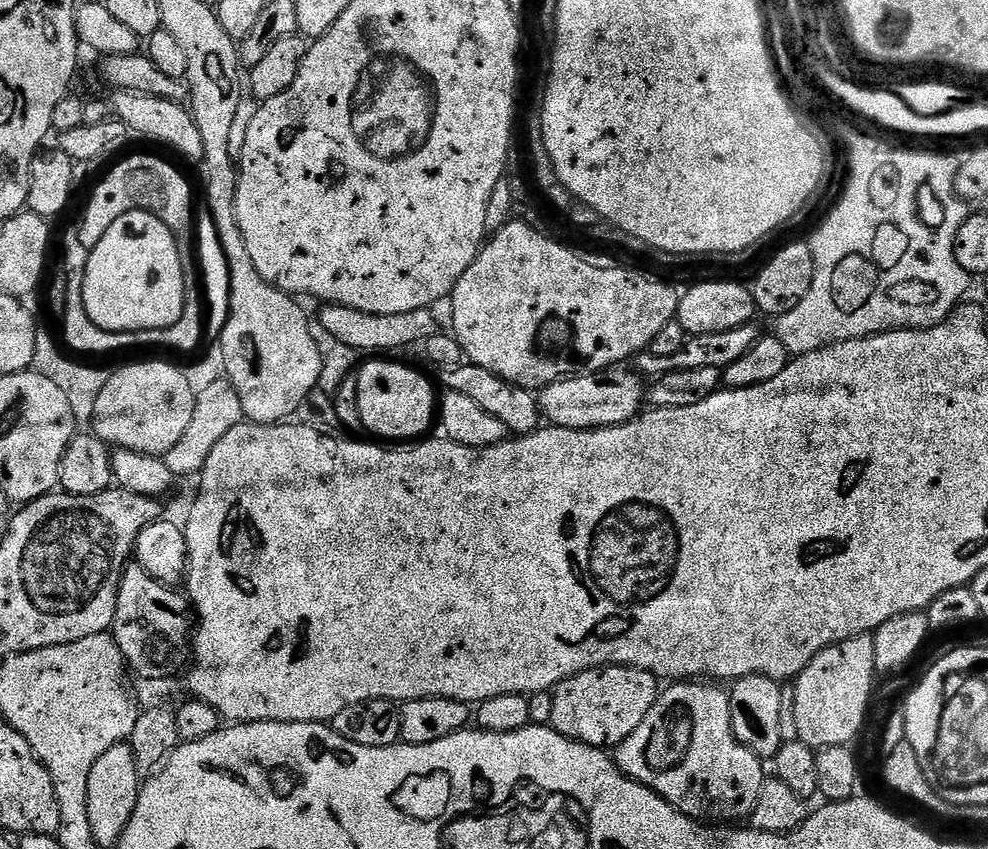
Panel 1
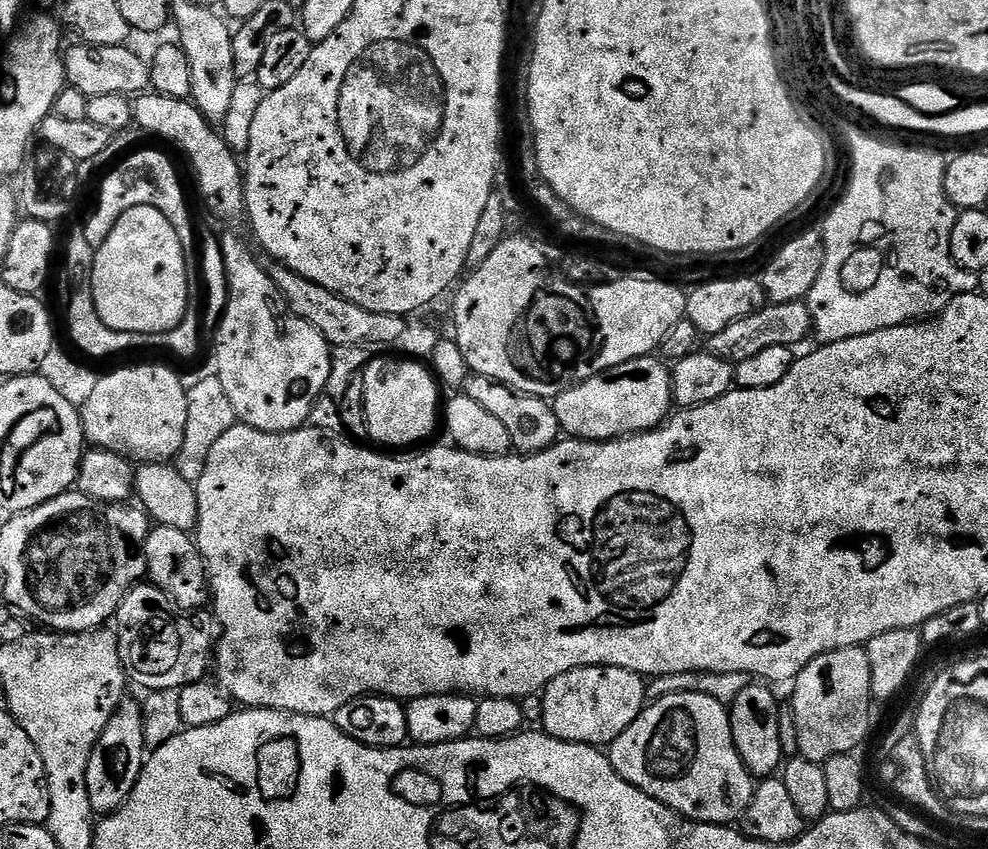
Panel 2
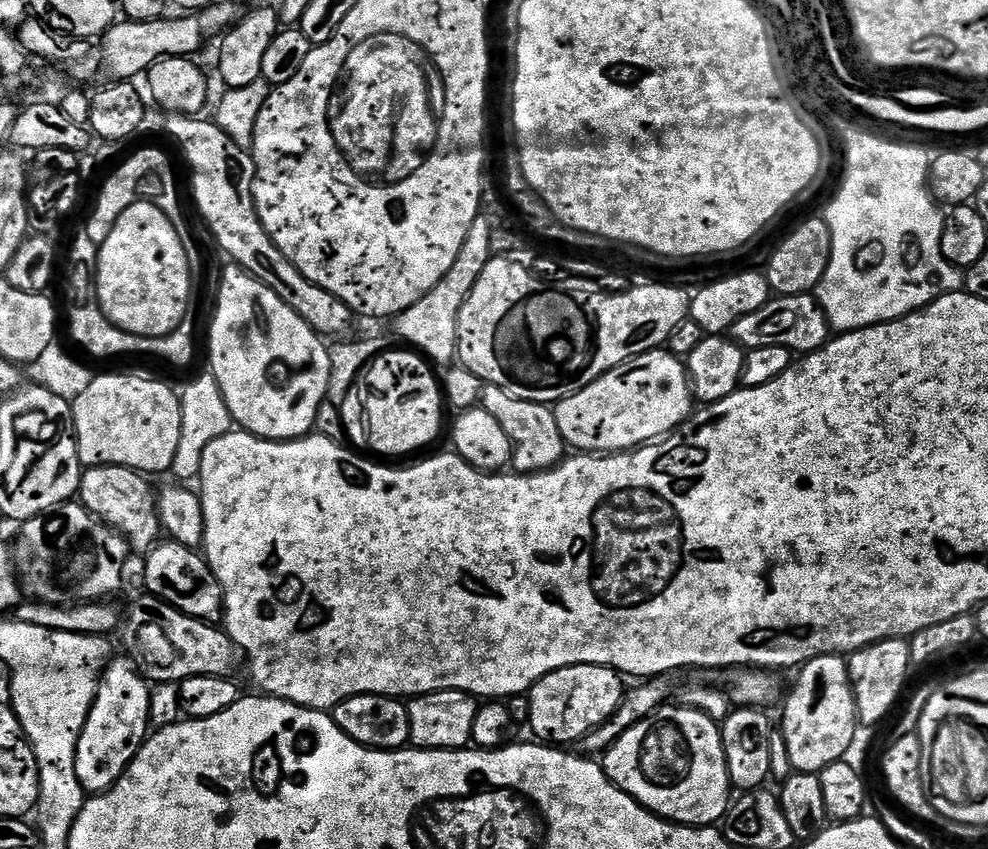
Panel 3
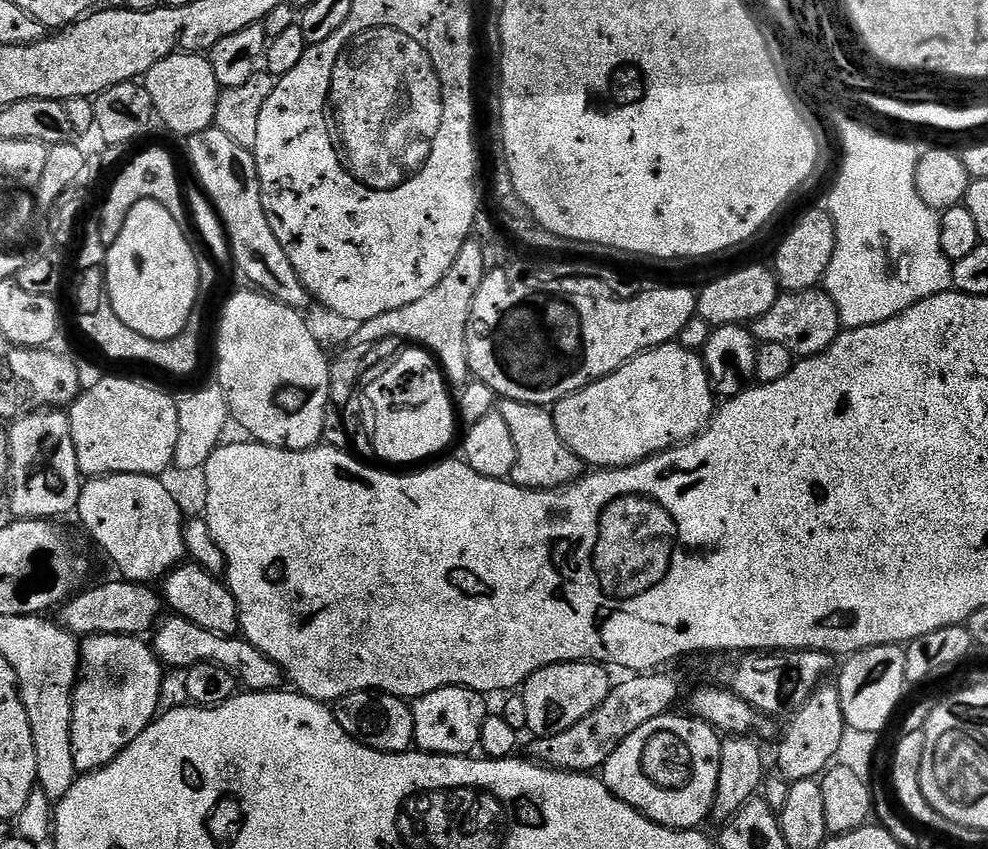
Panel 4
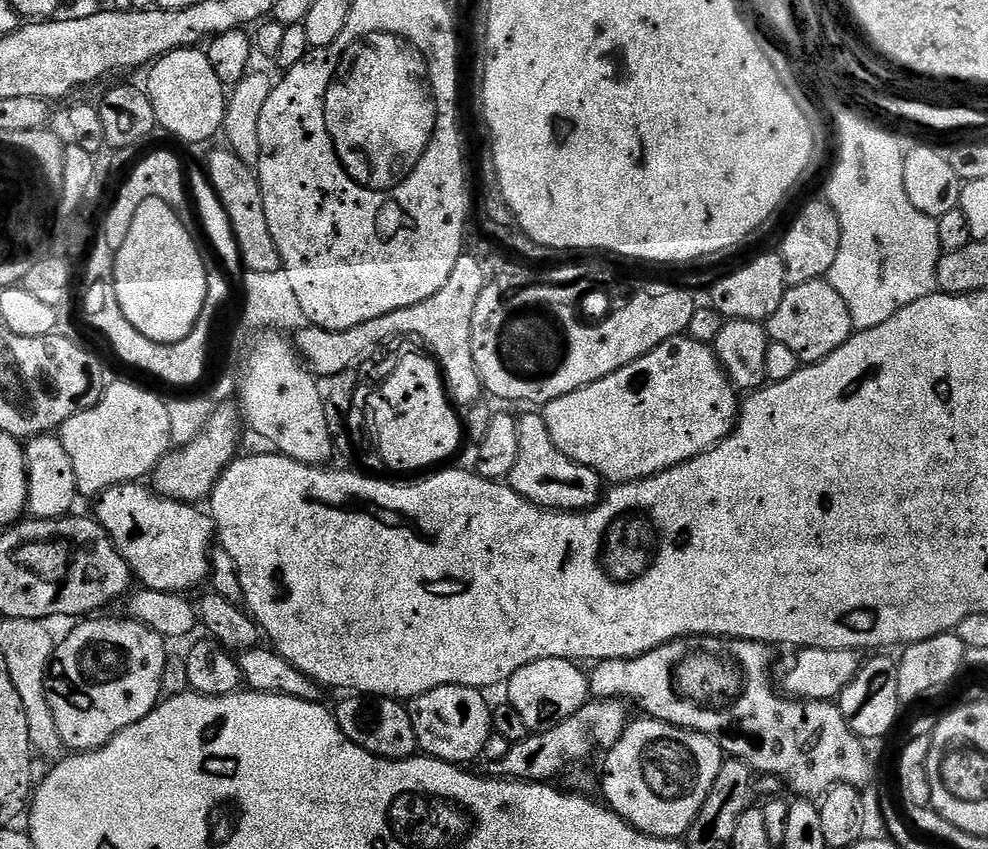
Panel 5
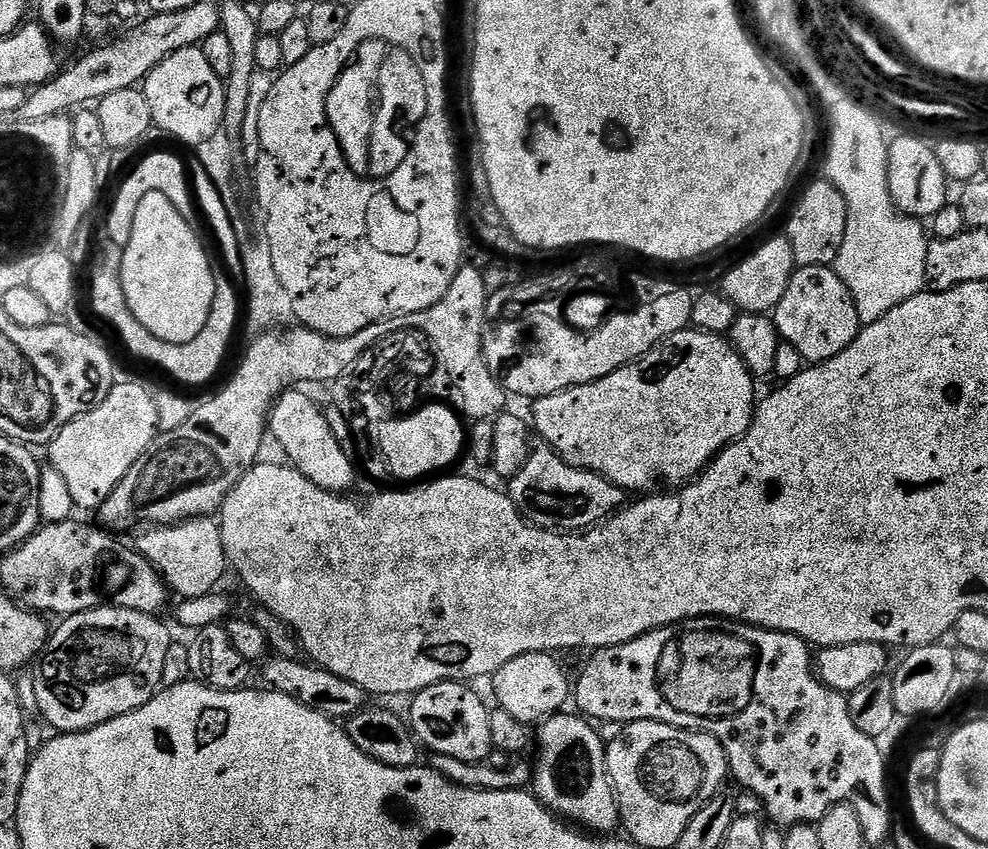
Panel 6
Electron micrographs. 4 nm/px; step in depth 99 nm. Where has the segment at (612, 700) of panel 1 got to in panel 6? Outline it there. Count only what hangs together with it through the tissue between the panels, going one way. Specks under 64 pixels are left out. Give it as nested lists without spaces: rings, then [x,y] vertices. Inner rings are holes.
[[[531,652],[518,654],[518,658],[506,662],[506,666],[490,677],[498,707],[529,726],[539,725],[550,716],[563,713],[564,703],[570,700],[570,676],[568,680],[563,666],[556,660],[559,659],[551,652]]]

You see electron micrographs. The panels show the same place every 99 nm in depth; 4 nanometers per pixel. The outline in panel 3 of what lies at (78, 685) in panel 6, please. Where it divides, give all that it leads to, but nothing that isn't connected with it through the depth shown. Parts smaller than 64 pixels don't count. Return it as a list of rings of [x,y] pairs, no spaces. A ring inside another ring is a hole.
[[[116,658],[104,669],[96,701],[78,738],[76,769],[78,782],[82,782],[85,793],[109,792],[118,782],[118,778],[122,778],[122,774],[150,735],[148,715],[151,697],[149,681],[140,675],[131,660]]]

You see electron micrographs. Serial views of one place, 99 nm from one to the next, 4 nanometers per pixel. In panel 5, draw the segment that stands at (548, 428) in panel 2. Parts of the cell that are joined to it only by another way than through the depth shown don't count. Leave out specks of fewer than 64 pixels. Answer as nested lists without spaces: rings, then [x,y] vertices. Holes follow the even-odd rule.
[[[524,410],[518,416],[518,458],[514,462],[514,470],[510,470],[506,481],[519,496],[526,498],[531,504],[539,508],[551,508],[553,512],[583,512],[592,507],[602,496],[602,481],[597,472],[566,458],[558,446],[550,438],[546,430],[546,422],[543,415],[536,410]]]

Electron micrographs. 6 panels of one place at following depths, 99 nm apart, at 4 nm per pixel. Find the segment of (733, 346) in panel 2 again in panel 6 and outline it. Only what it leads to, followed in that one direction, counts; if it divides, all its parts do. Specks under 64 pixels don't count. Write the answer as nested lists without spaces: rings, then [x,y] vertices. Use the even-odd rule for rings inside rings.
[[[832,266],[797,267],[790,278],[790,286],[786,286],[786,294],[782,294],[782,302],[778,302],[774,309],[774,319],[781,341],[795,346],[809,365],[824,364],[842,354],[842,350],[858,338],[862,327],[858,306],[854,306],[854,298],[850,298],[846,282],[838,278]]]

